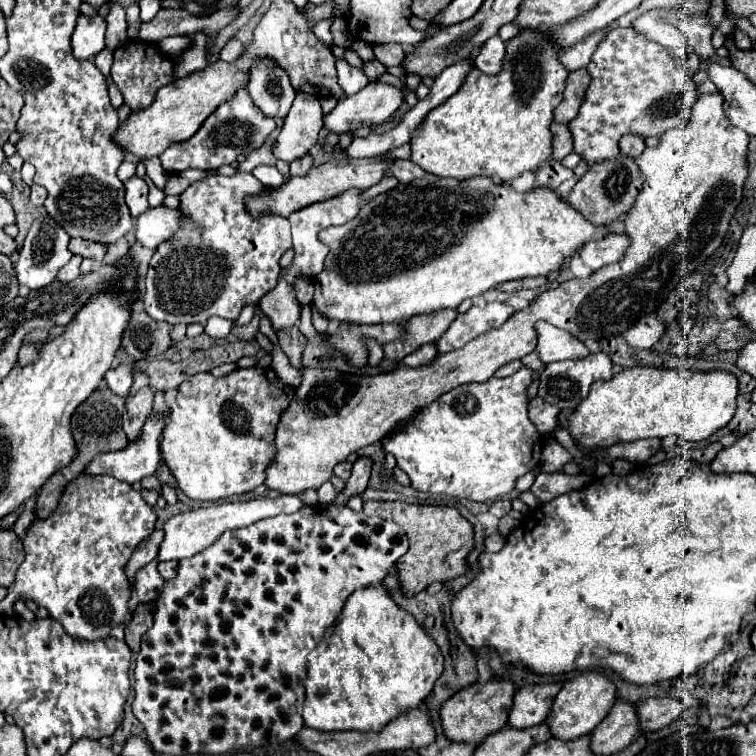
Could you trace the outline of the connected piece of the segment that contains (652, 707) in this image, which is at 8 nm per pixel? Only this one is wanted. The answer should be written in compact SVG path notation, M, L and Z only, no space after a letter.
M655 697L637 703L637 719L641 733L659 731L679 719L685 713L685 705L679 699L671 697Z

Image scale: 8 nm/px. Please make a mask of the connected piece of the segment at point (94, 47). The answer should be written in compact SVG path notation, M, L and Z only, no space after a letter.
M79 15L73 33L73 55L77 59L91 59L105 47L105 19L97 15Z

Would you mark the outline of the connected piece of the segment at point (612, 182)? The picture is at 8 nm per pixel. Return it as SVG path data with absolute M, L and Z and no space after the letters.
M619 155L617 159L607 159L607 161L591 165L589 171L573 187L567 201L569 201L569 205L573 209L577 209L591 223L609 225L609 223L621 219L621 215L625 215L633 207L635 197L639 195L639 191L643 187L641 179L643 177L639 173L637 163L633 159L629 159L629 157Z

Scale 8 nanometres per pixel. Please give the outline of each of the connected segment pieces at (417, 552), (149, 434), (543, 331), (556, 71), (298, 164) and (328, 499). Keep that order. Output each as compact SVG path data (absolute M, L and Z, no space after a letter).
M365 501L365 515L379 515L397 523L407 539L409 551L397 561L397 579L401 591L413 597L435 581L449 581L467 571L465 557L473 549L473 527L455 507L445 505L409 505L401 501Z
M149 415L147 421L145 421L145 427L141 429L141 435L131 441L127 447L123 447L121 451L111 451L111 453L103 453L103 455L97 455L89 467L85 469L85 473L89 475L111 475L119 481L125 481L125 483L135 483L135 481L141 481L143 477L147 475L153 475L159 461L161 461L161 451L159 451L159 437L161 437L161 431L165 429L167 425L167 417L163 415Z
M545 321L537 323L537 335L539 335L537 351L545 363L563 359L581 359L589 355L589 349L579 339Z
M521 29L519 37L507 41L507 55L499 75L491 77L473 69L455 95L429 111L421 127L411 135L409 159L431 175L453 177L459 181L485 175L499 179L501 183L509 183L523 171L537 171L537 167L551 157L549 125L553 121L553 109L561 103L561 93L569 75L569 71L557 61L557 55L559 49L553 47L541 31Z
M305 155L301 159L295 159L291 163L291 175L305 175L309 169L311 169L313 161L311 161L311 155Z
M330 481L322 484L320 489L317 489L319 498L319 503L322 505L328 505L335 501L335 497L337 497L337 491L334 489L333 484Z

